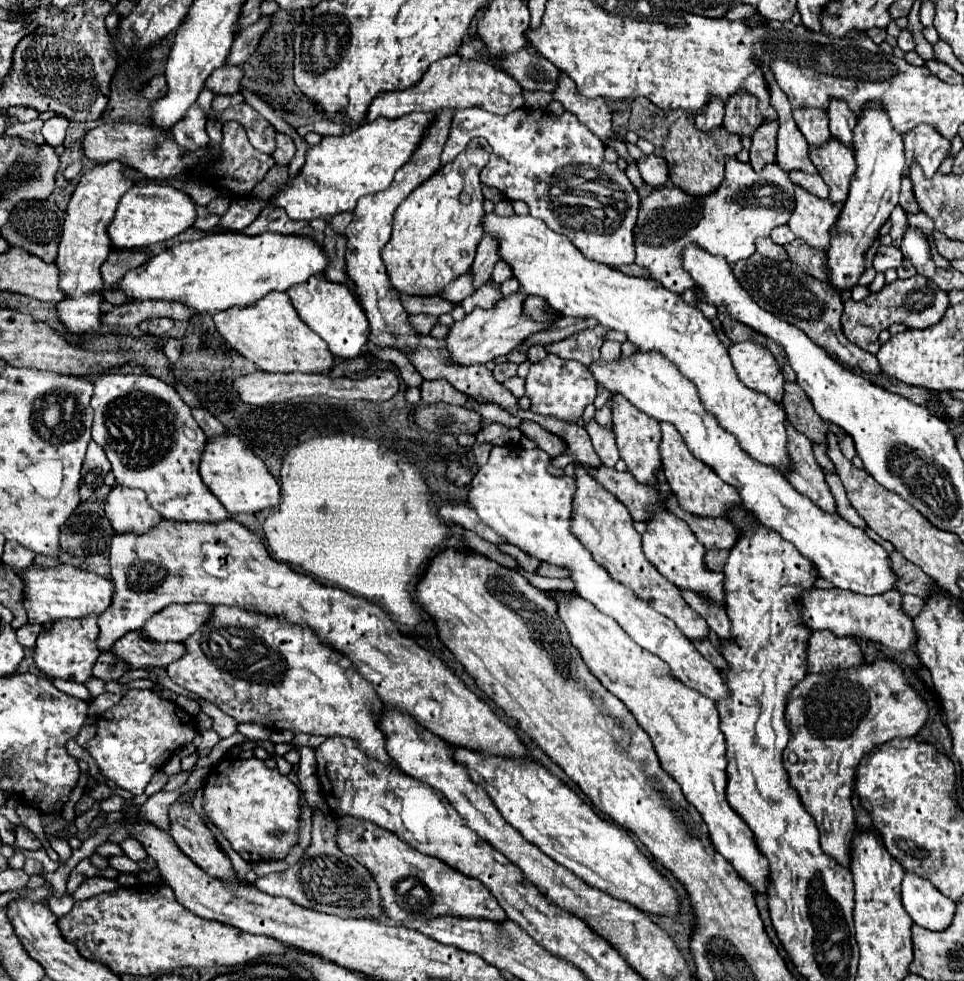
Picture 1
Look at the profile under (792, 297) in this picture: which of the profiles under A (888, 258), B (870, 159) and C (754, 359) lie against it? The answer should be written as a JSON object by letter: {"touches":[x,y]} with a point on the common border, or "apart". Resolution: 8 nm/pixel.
{"A":"apart","B":{"touches":[833,286]},"C":"apart"}

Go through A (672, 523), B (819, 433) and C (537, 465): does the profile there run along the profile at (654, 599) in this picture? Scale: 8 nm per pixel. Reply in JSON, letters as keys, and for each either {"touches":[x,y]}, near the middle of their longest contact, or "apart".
{"A":{"touches":[655,568]},"B":"apart","C":{"touches":[617,580]}}

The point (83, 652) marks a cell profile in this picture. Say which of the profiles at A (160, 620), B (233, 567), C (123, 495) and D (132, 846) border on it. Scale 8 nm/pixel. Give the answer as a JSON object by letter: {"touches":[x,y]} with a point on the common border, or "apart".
{"A":"apart","B":{"touches":[98,635]},"C":"apart","D":"apart"}

